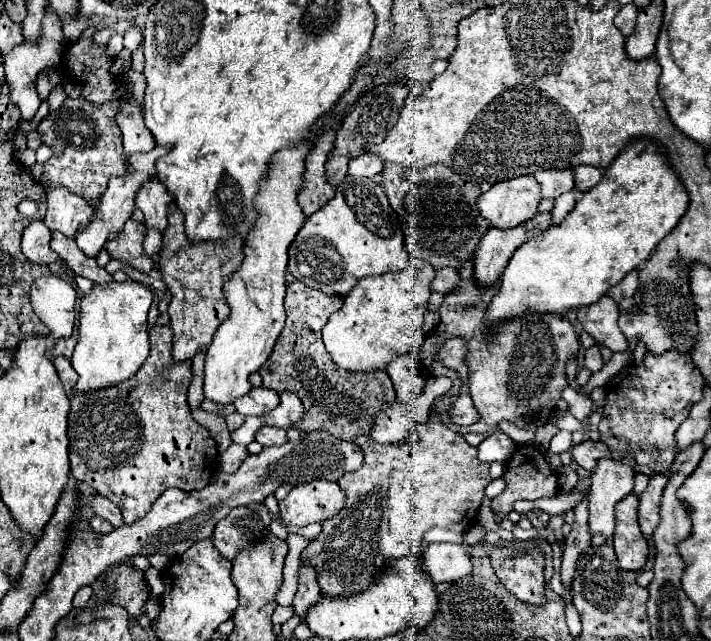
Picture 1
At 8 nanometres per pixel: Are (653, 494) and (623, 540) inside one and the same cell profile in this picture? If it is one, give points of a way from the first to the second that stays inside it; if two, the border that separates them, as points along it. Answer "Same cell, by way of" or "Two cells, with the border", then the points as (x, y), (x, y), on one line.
Two cells, with the border (638, 496), (640, 501), (640, 505), (638, 508), (638, 522), (640, 530), (642, 531), (642, 534), (645, 536)

